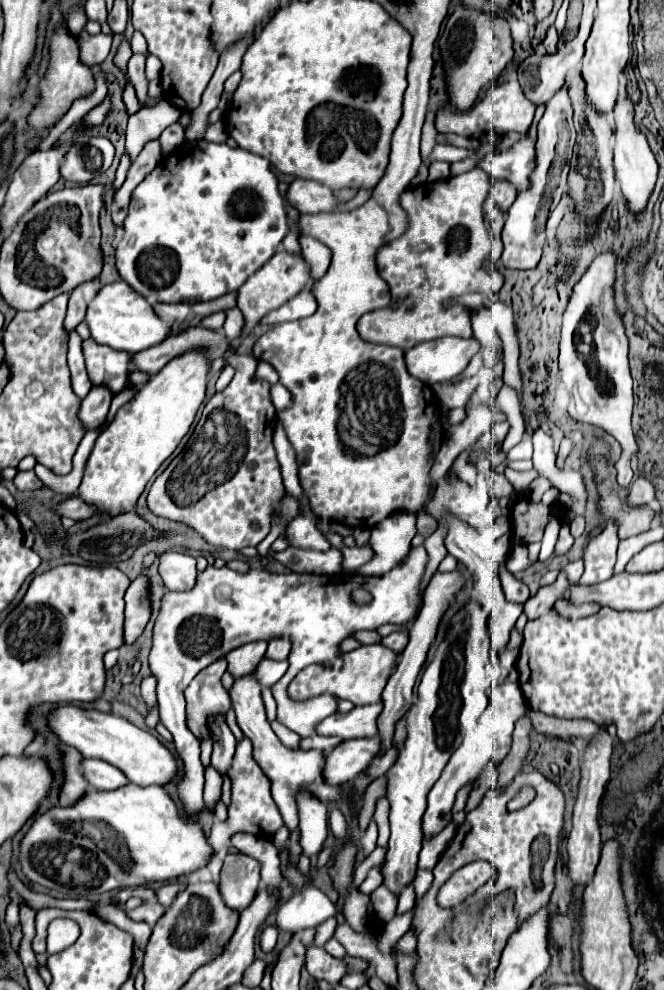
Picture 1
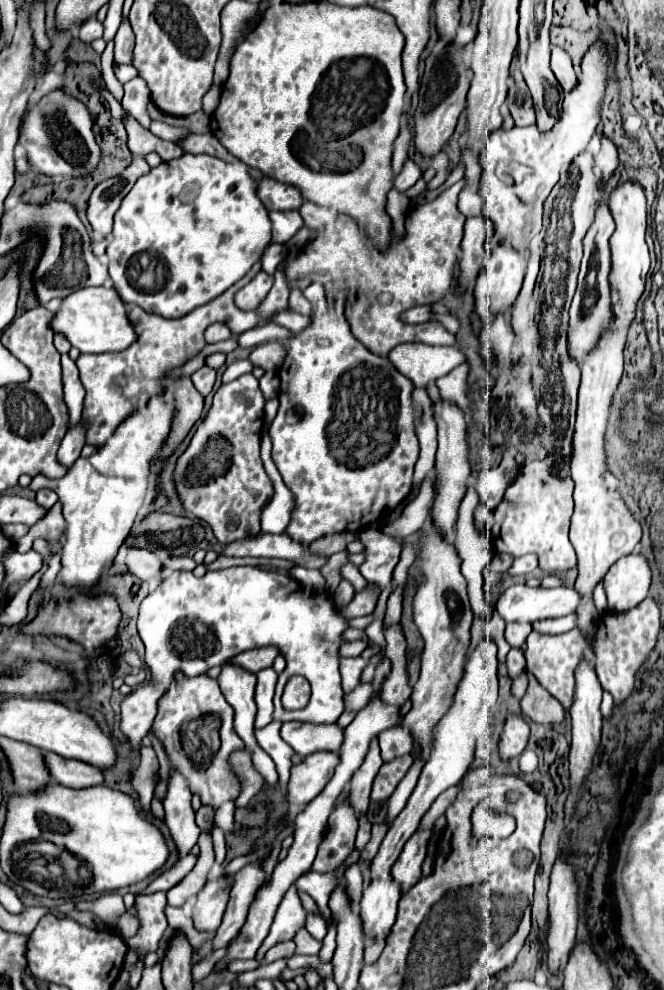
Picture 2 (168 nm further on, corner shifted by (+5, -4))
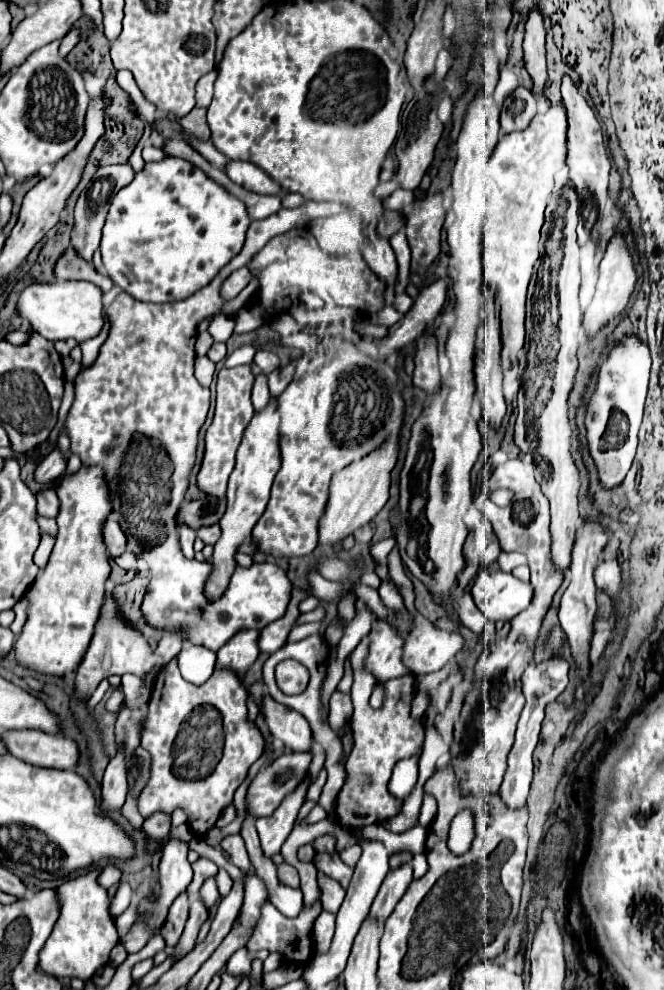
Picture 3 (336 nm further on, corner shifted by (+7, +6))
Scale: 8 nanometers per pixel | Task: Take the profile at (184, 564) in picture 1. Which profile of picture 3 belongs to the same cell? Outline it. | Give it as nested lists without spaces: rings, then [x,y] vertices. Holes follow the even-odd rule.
[[[107,516],[105,524],[103,524],[103,542],[107,546],[107,554],[109,556],[119,556],[127,550],[127,544],[125,544],[125,534],[121,532],[119,524]]]

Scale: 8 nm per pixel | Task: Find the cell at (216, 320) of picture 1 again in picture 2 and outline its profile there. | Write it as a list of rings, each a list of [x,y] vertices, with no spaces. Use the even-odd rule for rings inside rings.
[[[211,324],[205,330],[205,342],[207,344],[215,344],[215,342],[221,342],[227,338],[231,338],[231,330],[225,324]]]

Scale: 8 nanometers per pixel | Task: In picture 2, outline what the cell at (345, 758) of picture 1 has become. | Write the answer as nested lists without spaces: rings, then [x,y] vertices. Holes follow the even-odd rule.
[[[315,752],[303,758],[299,766],[291,768],[287,800],[293,804],[311,802],[333,778],[337,764],[339,764],[337,752]]]

